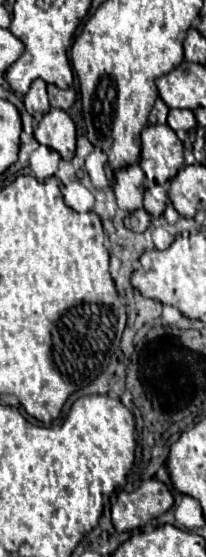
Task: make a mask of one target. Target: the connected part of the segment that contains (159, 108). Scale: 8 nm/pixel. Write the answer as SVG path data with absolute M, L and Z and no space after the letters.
M158 98L150 112L150 124L166 124L166 116L168 116L168 106L164 104L162 98Z

